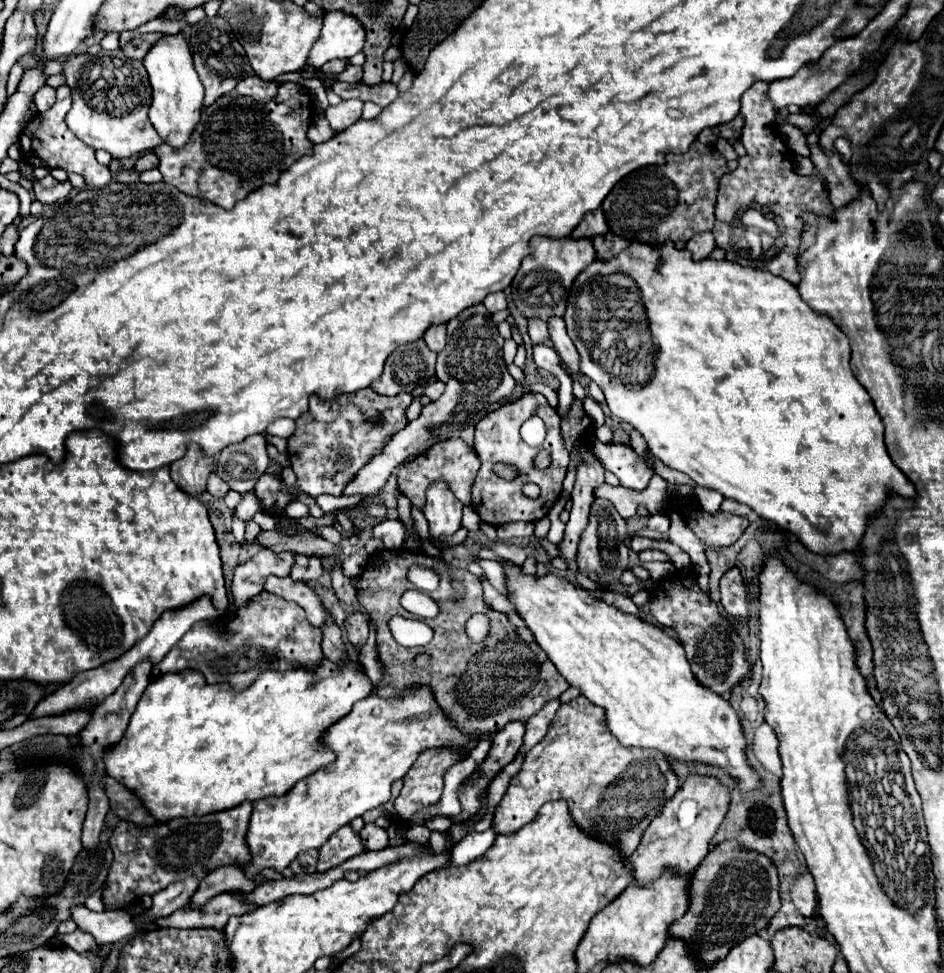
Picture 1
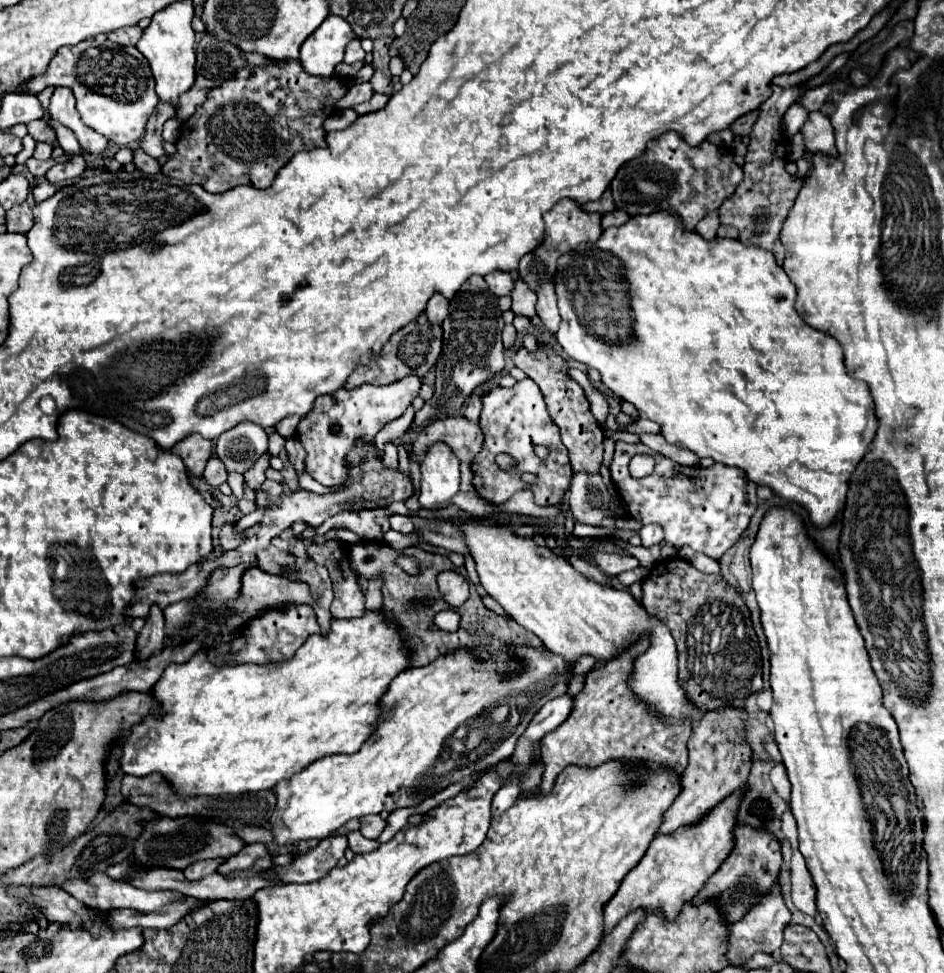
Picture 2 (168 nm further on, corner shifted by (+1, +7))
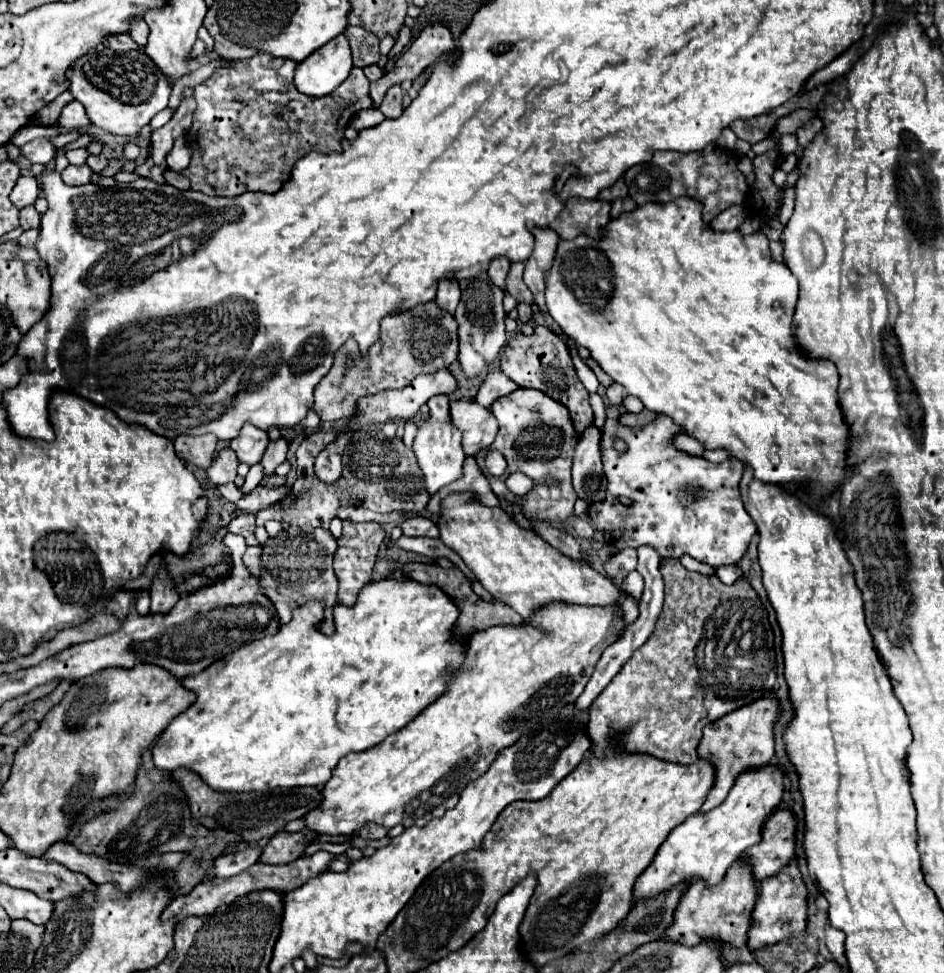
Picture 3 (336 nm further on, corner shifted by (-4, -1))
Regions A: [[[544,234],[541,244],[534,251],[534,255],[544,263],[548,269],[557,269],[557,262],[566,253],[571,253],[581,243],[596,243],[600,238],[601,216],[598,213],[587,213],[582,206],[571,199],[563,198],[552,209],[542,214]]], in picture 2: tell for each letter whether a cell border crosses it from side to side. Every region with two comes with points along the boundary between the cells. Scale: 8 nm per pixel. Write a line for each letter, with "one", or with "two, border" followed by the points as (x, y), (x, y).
A: one

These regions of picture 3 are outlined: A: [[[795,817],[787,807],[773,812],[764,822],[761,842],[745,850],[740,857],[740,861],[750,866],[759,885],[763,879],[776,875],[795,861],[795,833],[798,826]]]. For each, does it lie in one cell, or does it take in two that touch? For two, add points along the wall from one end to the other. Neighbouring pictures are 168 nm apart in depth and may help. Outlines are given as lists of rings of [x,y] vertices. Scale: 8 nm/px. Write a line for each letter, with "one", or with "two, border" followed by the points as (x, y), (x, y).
A: one

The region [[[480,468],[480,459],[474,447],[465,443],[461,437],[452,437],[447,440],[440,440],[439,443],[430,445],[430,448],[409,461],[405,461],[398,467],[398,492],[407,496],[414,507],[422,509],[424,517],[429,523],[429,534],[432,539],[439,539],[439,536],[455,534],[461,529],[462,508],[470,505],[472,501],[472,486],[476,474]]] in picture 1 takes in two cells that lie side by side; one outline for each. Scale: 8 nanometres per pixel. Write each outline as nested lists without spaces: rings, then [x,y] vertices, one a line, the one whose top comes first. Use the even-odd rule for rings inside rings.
[[[452,437],[440,440],[439,443],[430,445],[430,448],[398,467],[398,492],[407,496],[414,507],[422,509],[426,502],[426,490],[431,483],[442,479],[451,487],[456,499],[463,505],[470,505],[472,501],[472,486],[480,468],[480,459],[474,447],[465,443],[461,437]]]
[[[442,479],[431,483],[426,490],[426,502],[422,508],[429,523],[430,538],[439,539],[439,536],[455,534],[461,529],[463,507],[448,483]]]

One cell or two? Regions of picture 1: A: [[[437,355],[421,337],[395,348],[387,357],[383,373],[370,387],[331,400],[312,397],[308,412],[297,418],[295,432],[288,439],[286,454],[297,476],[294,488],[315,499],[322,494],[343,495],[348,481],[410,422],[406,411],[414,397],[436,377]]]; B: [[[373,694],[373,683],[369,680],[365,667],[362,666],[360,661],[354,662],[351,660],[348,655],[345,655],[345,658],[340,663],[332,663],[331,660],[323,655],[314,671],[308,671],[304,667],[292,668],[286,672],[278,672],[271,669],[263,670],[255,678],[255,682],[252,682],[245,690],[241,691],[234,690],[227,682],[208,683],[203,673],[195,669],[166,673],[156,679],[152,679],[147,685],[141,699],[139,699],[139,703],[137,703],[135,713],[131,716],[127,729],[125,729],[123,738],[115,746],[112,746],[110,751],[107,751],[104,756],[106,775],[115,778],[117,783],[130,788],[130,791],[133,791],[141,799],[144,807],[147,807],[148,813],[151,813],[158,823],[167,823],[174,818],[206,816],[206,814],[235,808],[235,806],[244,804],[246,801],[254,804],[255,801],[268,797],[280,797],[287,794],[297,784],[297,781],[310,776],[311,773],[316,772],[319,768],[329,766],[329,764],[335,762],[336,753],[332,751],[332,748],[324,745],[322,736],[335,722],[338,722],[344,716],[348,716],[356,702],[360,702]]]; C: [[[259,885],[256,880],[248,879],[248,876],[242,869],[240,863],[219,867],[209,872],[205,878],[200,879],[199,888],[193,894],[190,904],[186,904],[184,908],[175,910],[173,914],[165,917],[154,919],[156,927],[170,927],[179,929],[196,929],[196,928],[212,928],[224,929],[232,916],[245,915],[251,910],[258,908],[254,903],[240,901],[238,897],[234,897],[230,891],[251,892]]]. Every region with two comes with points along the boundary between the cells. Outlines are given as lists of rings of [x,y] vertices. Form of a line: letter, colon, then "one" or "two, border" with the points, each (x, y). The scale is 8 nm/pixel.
A: two, border (370, 387), (382, 395), (389, 396), (406, 391), (414, 396)
B: one
C: two, border (228, 892), (216, 893), (201, 904), (190, 903)

